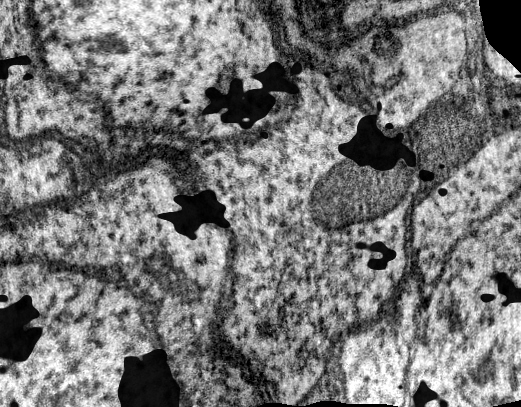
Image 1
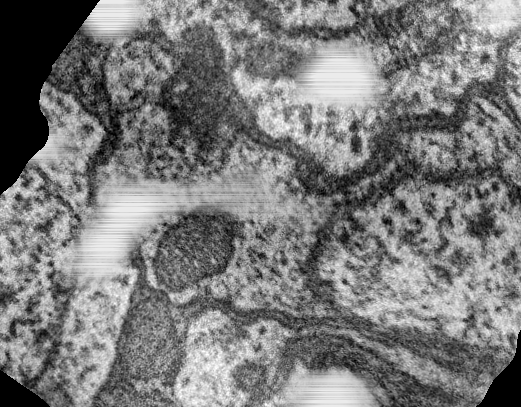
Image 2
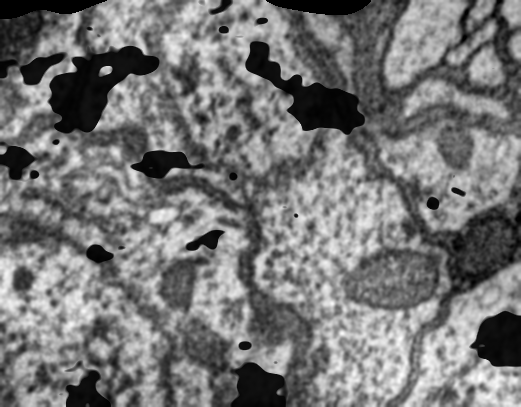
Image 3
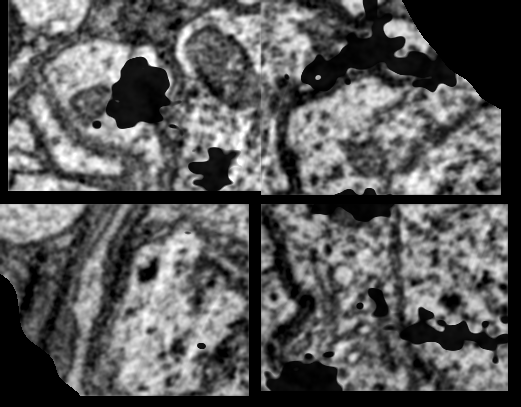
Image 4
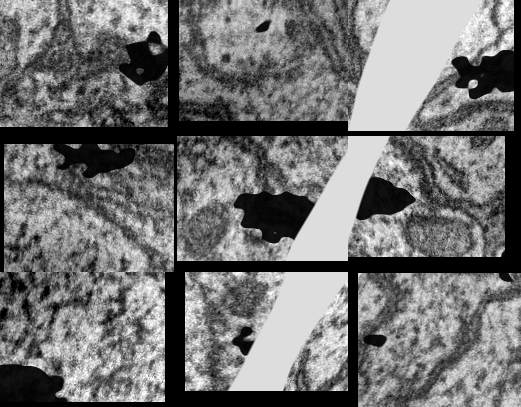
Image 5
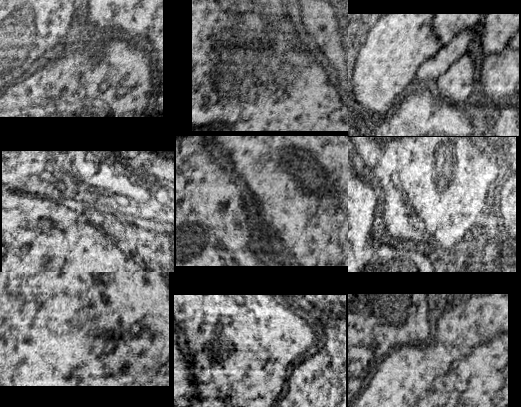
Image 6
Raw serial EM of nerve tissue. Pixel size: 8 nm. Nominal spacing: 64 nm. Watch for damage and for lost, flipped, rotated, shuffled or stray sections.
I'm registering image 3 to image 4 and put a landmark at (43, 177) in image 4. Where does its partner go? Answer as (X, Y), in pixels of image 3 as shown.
(436, 64)

